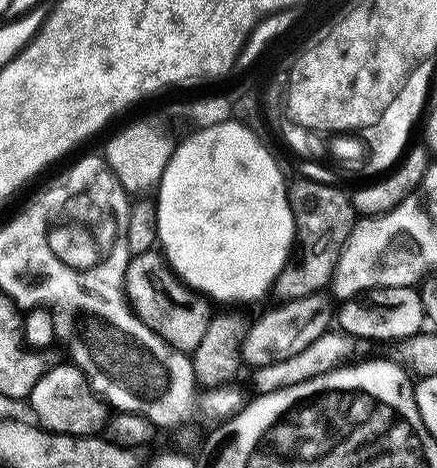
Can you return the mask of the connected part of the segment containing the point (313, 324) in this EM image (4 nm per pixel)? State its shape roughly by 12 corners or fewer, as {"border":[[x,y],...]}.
{"border":[[325,292],[275,304],[249,326],[250,367],[278,363],[325,335]]}

